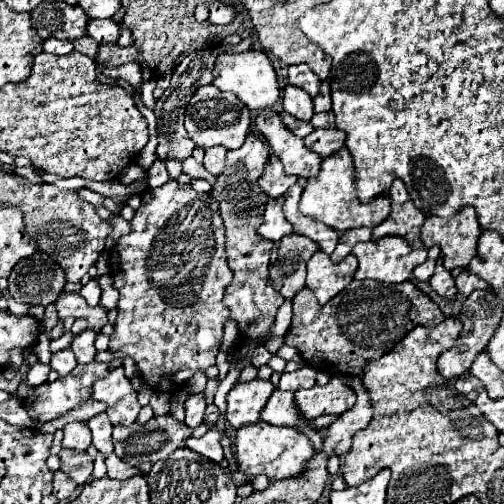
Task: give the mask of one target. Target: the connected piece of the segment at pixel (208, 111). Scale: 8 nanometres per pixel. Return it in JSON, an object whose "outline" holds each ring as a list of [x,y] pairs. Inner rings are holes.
{"outline":[[[206,85],[192,95],[186,107],[184,125],[190,139],[204,149],[214,145],[222,145],[226,149],[238,149],[250,131],[250,109],[236,95],[224,93],[214,85]]]}

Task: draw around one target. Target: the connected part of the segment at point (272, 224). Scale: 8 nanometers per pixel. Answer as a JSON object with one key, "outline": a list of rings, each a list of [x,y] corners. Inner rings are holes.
{"outline":[[[268,199],[264,223],[258,227],[258,233],[270,241],[280,241],[284,235],[292,233],[292,225],[282,213],[282,203],[284,199]]]}

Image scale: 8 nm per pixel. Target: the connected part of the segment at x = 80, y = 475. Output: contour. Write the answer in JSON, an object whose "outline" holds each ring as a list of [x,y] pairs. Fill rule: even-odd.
{"outline":[[[62,449],[62,471],[74,479],[78,485],[84,485],[92,479],[92,459],[86,451],[74,451],[74,449]]]}

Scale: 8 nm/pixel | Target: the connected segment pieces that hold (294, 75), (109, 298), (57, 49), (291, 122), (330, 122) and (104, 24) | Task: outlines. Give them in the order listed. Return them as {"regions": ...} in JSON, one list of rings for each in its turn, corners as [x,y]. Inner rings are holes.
{"regions":[[[[300,63],[300,65],[290,65],[290,69],[288,69],[288,81],[290,81],[290,85],[308,91],[312,97],[318,95],[320,79],[318,79],[318,77],[312,73],[312,69],[310,69],[308,65],[304,65],[304,63]]],[[[104,275],[100,277],[100,287],[102,287],[102,299],[100,299],[100,305],[104,305],[108,311],[110,309],[116,309],[116,303],[118,303],[118,291],[114,289],[112,285],[112,275]]],[[[48,39],[48,41],[44,41],[44,51],[48,51],[48,53],[72,53],[74,45],[70,41]]],[[[280,113],[280,117],[282,117],[282,121],[284,121],[284,125],[294,133],[294,135],[298,135],[298,137],[306,137],[306,135],[310,135],[312,131],[314,131],[314,127],[310,125],[310,123],[306,123],[306,121],[296,121],[296,117],[292,117],[292,115],[288,115],[288,113]]],[[[328,111],[328,113],[314,113],[310,123],[314,127],[334,127],[334,113],[332,111]]],[[[90,19],[88,35],[98,43],[116,43],[120,37],[120,23],[114,19]]]]}

